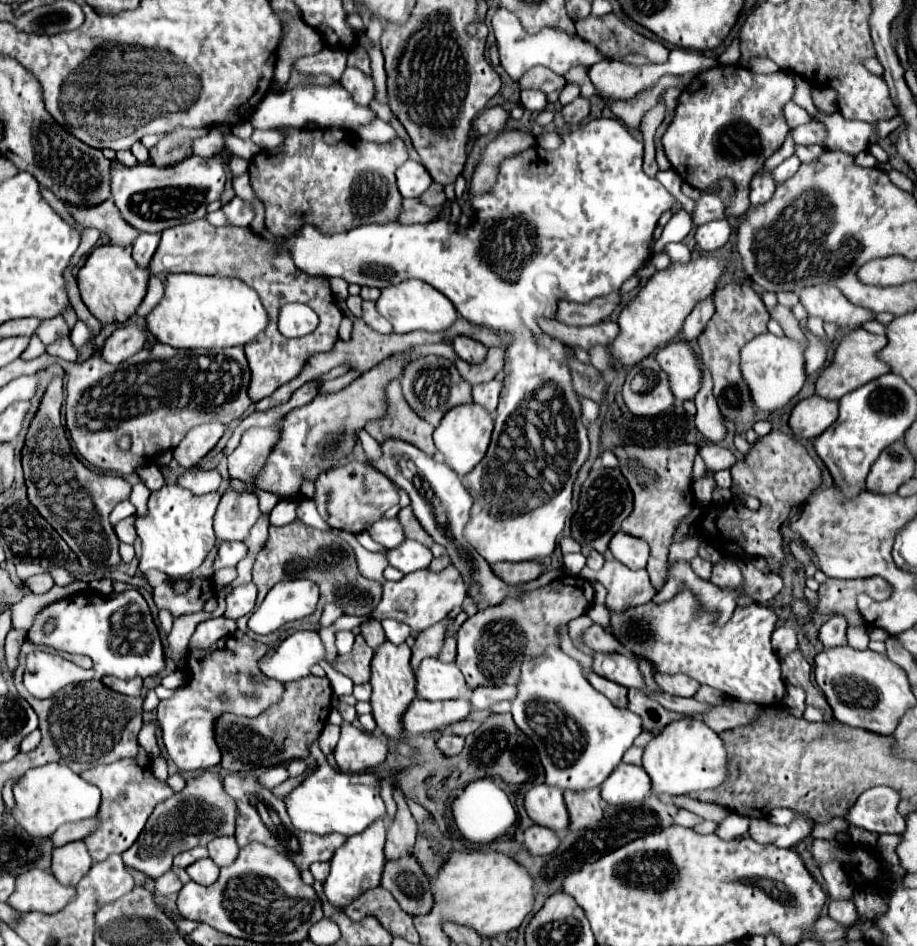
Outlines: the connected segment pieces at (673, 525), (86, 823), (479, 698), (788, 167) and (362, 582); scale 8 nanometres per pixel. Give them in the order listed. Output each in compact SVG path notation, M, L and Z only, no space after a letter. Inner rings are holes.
M678 444L672 448L642 448L642 446L624 446L616 448L614 454L620 460L620 470L626 476L632 494L634 494L634 510L632 514L622 522L622 530L644 538L650 544L650 557L646 570L650 581L657 591L660 591L667 576L667 559L670 544L674 542L674 532L680 526L680 522L692 512L694 508L694 496L690 490L690 472L692 464L686 454L696 452L698 448L694 444Z
M88 818L88 820L82 820L82 822L72 822L72 824L64 824L60 826L52 836L52 844L58 848L58 846L64 846L68 842L74 842L74 840L80 840L84 838L86 834L90 834L92 830L96 828L96 818Z
M494 686L494 688L478 688L472 690L470 702L478 710L488 710L502 700L512 700L516 696L516 686Z
M796 156L786 158L786 160L774 170L774 178L776 178L776 182L784 182L786 178L794 176L794 172L798 170L798 166L800 166L800 160L798 160Z
M296 520L286 526L270 526L270 536L264 544L264 548L258 552L254 566L252 566L252 580L258 586L258 600L266 596L266 592L280 580L294 580L294 578L308 578L314 580L320 588L320 602L316 612L312 614L310 624L320 618L320 610L324 604L336 602L338 596L342 596L342 610L348 616L368 616L378 606L382 598L382 584L376 580L366 580L356 570L356 560L350 550L350 546L330 534L316 528L306 526L304 522ZM324 560L340 560L338 564L326 564Z

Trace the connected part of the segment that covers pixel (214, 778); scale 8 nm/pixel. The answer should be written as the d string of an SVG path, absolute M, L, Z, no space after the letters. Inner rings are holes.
M202 772L196 778L190 778L186 782L186 788L168 802L162 802L154 808L152 816L146 822L146 828L122 854L122 860L128 868L138 870L150 878L158 878L172 866L172 858L184 850L190 850L194 846L206 846L210 838L218 834L234 834L234 820L236 820L236 806L230 796L222 790L220 774L216 772Z

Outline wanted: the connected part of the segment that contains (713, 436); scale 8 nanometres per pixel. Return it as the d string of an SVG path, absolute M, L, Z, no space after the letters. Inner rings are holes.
M700 362L702 366L702 384L694 398L694 404L698 408L698 414L696 414L696 428L710 440L710 442L720 442L726 434L726 428L722 424L722 414L718 410L718 404L716 404L716 398L712 394L712 376L710 376L710 370Z

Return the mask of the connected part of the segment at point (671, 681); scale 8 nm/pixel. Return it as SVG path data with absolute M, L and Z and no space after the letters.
M658 674L656 682L664 692L674 696L694 696L700 688L700 684L694 682L692 678L686 678L686 674L674 674L674 676Z

